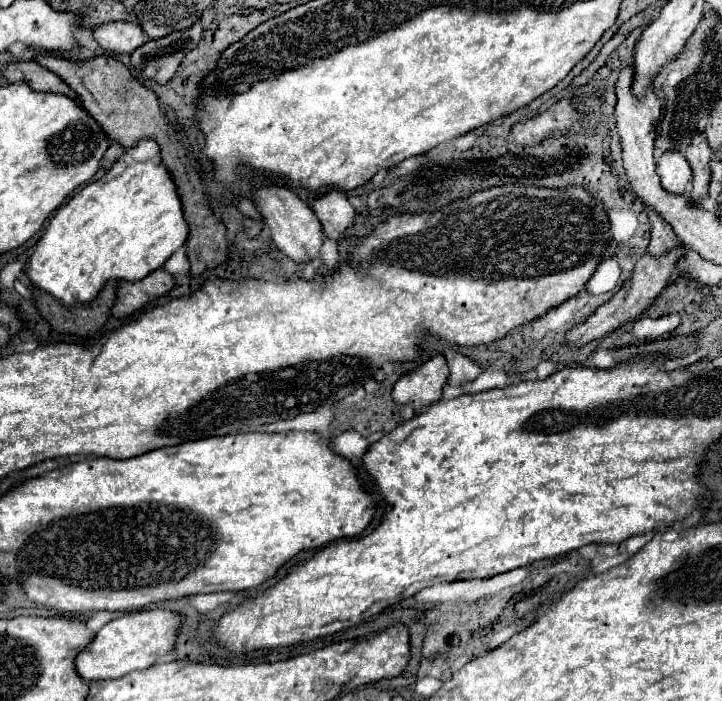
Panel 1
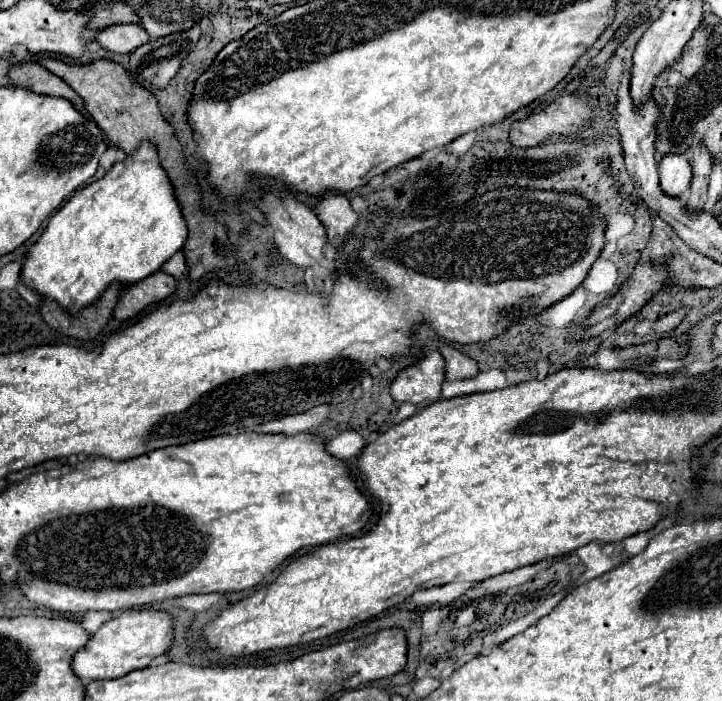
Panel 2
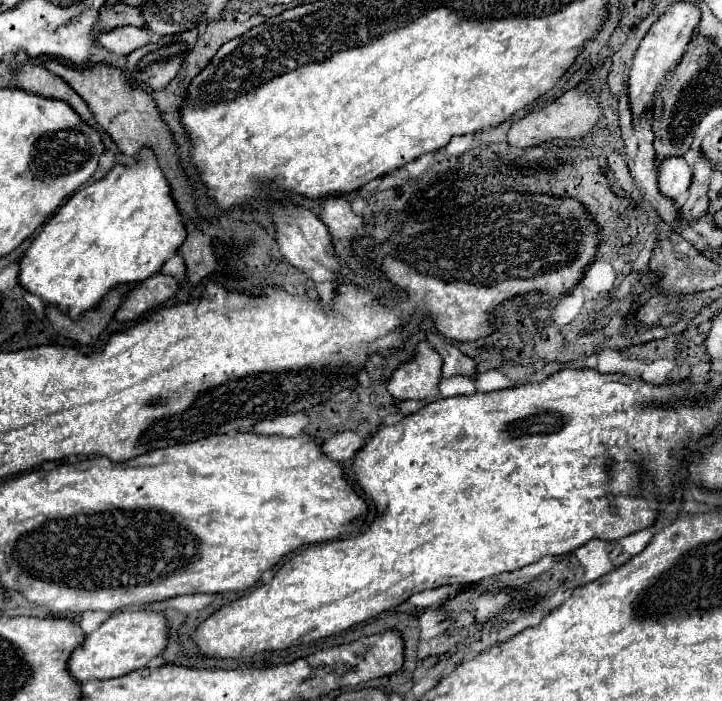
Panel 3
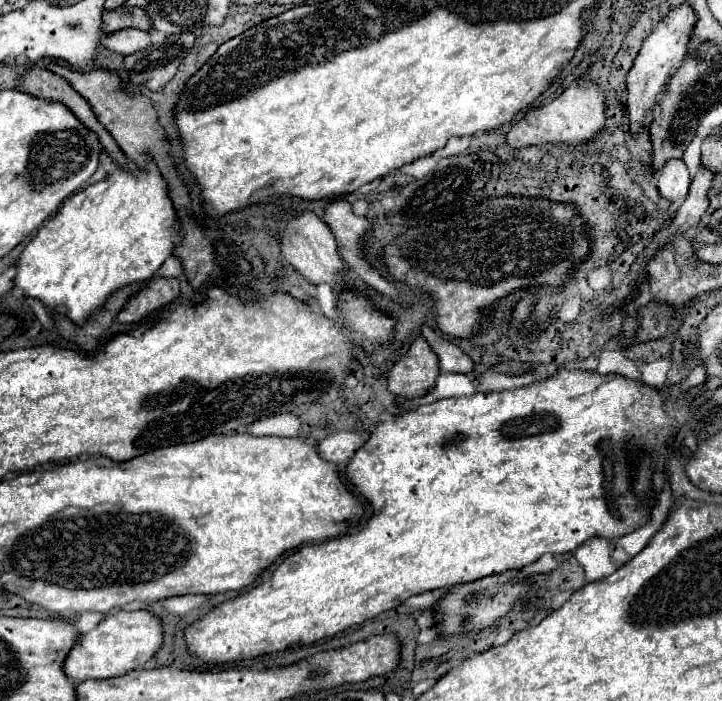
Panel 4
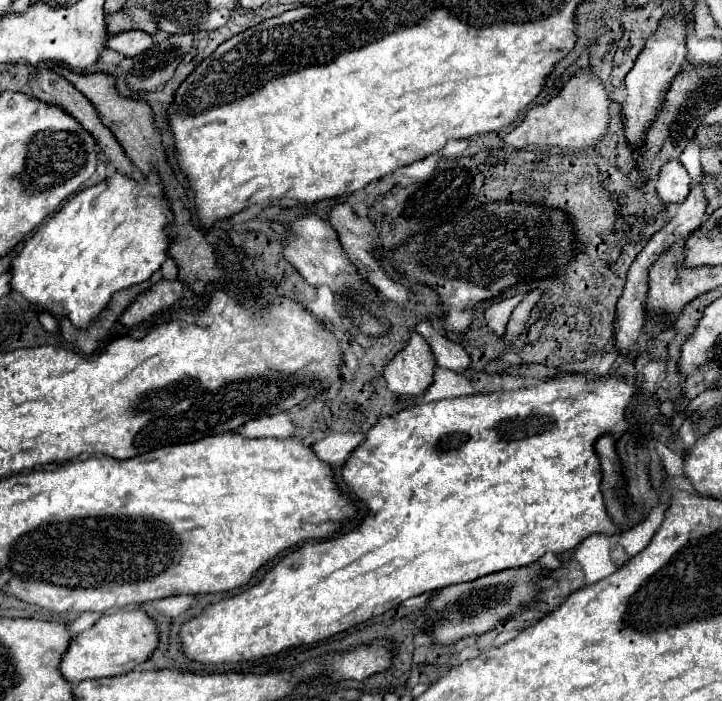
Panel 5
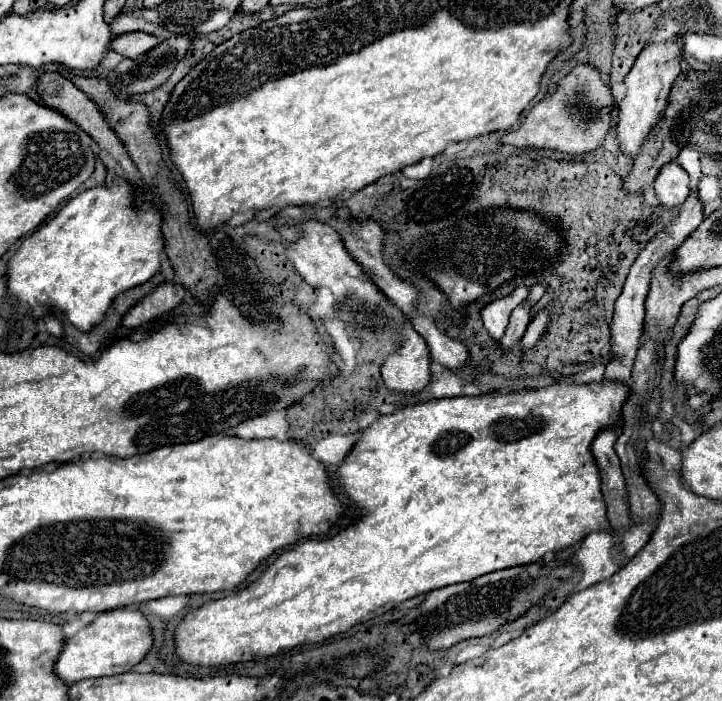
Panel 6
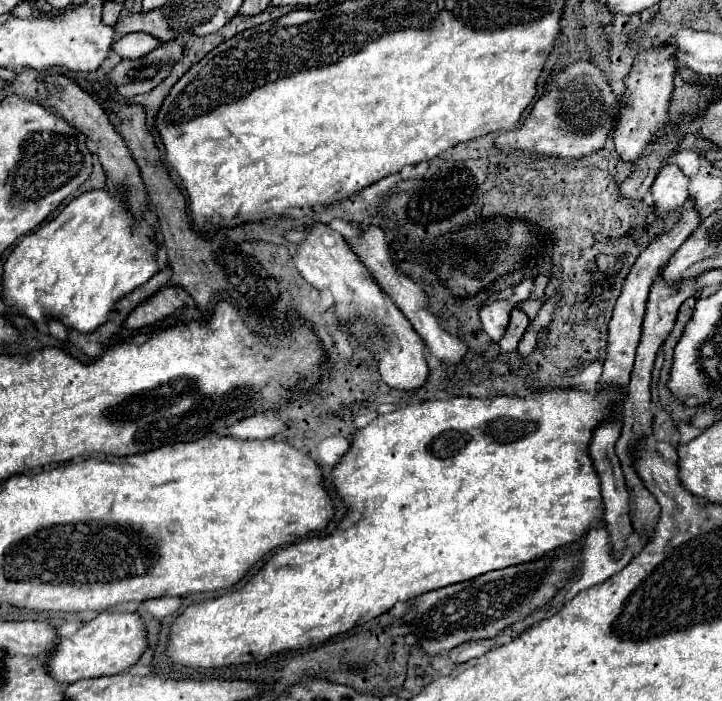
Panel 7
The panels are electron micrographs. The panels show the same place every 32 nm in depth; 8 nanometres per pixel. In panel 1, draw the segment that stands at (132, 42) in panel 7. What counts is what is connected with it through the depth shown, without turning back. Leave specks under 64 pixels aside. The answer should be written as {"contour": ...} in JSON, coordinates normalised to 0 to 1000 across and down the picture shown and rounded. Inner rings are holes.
{"contour":[[[147,31],[127,40],[130,57],[147,71],[161,77],[183,77],[188,68],[202,63],[202,51],[188,31]]]}

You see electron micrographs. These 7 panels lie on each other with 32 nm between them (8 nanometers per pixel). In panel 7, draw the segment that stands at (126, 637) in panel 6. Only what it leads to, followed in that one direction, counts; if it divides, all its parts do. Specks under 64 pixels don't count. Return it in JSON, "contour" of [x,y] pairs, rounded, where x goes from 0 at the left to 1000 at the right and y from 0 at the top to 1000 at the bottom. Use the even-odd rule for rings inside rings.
{"contour":[[[139,873],[130,884],[119,887],[102,907],[80,913],[80,924],[69,939],[66,959],[86,976],[100,976],[116,967],[155,964],[186,950],[202,924],[205,907],[199,884],[191,873]]]}

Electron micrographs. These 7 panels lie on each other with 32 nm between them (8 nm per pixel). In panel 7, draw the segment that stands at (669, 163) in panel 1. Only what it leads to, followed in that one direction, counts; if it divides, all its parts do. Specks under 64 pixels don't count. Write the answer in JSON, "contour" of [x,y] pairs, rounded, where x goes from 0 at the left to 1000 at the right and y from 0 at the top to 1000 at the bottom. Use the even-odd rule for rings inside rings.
{"contour":[[[922,234],[903,262],[903,280],[911,305],[936,302],[953,285],[953,251],[936,234]]]}

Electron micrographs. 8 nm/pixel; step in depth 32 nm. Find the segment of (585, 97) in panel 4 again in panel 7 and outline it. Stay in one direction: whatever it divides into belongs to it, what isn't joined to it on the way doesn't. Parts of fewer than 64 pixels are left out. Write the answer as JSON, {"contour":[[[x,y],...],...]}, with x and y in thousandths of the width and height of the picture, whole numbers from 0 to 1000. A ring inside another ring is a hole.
{"contour":[[[801,86],[762,120],[756,134],[740,148],[734,165],[717,185],[698,188],[687,197],[687,208],[709,208],[784,228],[823,220],[837,208],[845,185],[850,185],[859,148],[861,146],[850,137],[848,126],[842,126],[837,106],[823,91]]]}

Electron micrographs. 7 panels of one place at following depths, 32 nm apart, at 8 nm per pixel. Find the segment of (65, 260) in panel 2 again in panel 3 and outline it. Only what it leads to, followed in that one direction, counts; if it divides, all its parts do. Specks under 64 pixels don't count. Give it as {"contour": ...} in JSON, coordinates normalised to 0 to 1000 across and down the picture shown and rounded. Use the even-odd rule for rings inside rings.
{"contour":[[[199,208],[186,231],[158,234],[141,257],[108,271],[66,314],[28,374],[25,402],[39,417],[53,419],[61,431],[78,434],[97,454],[108,454],[114,445],[130,439],[161,405],[188,405],[202,394],[222,388],[224,377],[247,359],[255,342],[258,325],[235,277],[235,262],[227,254],[211,211]]]}

